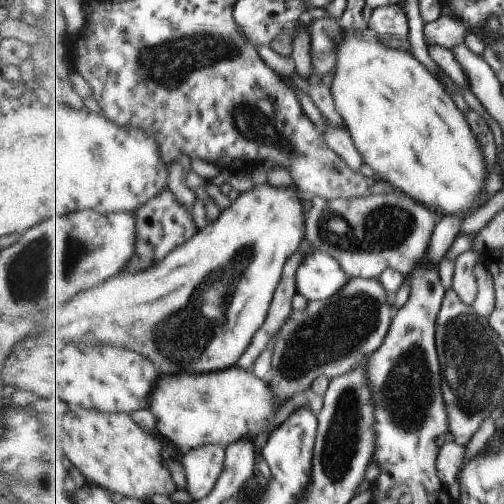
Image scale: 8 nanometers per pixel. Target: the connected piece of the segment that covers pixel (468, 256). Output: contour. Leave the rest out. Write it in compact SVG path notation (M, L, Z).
M468 250L457 259L452 288L465 304L472 305L478 295L478 280L475 267L482 261L483 255L477 250Z

